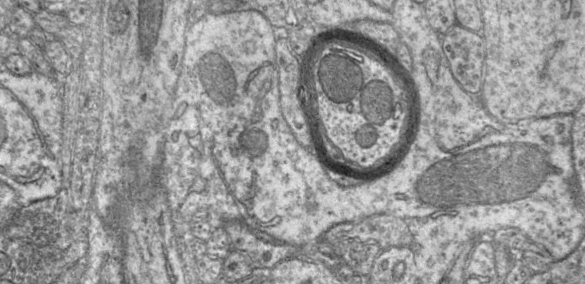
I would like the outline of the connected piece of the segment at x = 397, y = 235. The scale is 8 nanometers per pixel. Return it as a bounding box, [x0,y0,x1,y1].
[322,214,413,250]

